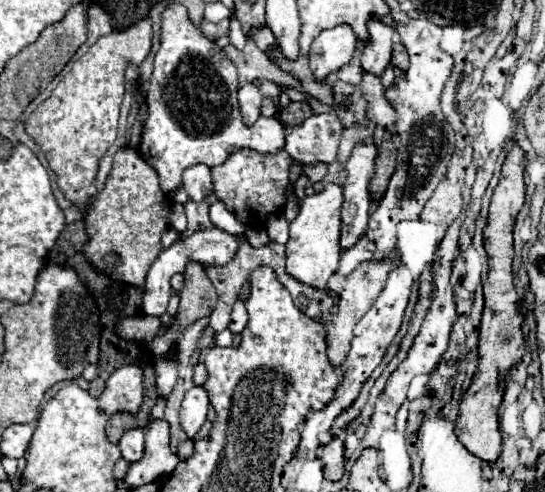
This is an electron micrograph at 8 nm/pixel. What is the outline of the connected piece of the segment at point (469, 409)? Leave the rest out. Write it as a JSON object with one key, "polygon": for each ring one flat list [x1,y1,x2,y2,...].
{"polygon":[[514,144,514,148,510,150,510,154,506,156,506,162,502,166,502,178,494,190,492,202,490,202,490,214,488,214,488,224,484,228,484,248,488,252,490,258,490,272,488,278,484,282,484,312,482,312,482,324,480,324,480,344,478,344,478,352,480,352,480,364,478,370,472,378,470,388,466,390,462,402,460,402,460,414,456,418,456,436,458,440,466,446,468,452,472,452,474,456,486,460,486,462,494,462,500,456,502,450,502,436,500,436,500,428,498,428,498,406,502,402,504,390,500,390,500,384,504,382,508,370,522,358,524,354,524,336,522,336,522,314,518,312,520,308,520,298,516,294,514,282,512,282,512,260,514,260,514,248,512,248,512,228,514,228,514,220,518,210,524,204,524,154,522,148,518,144]]}

